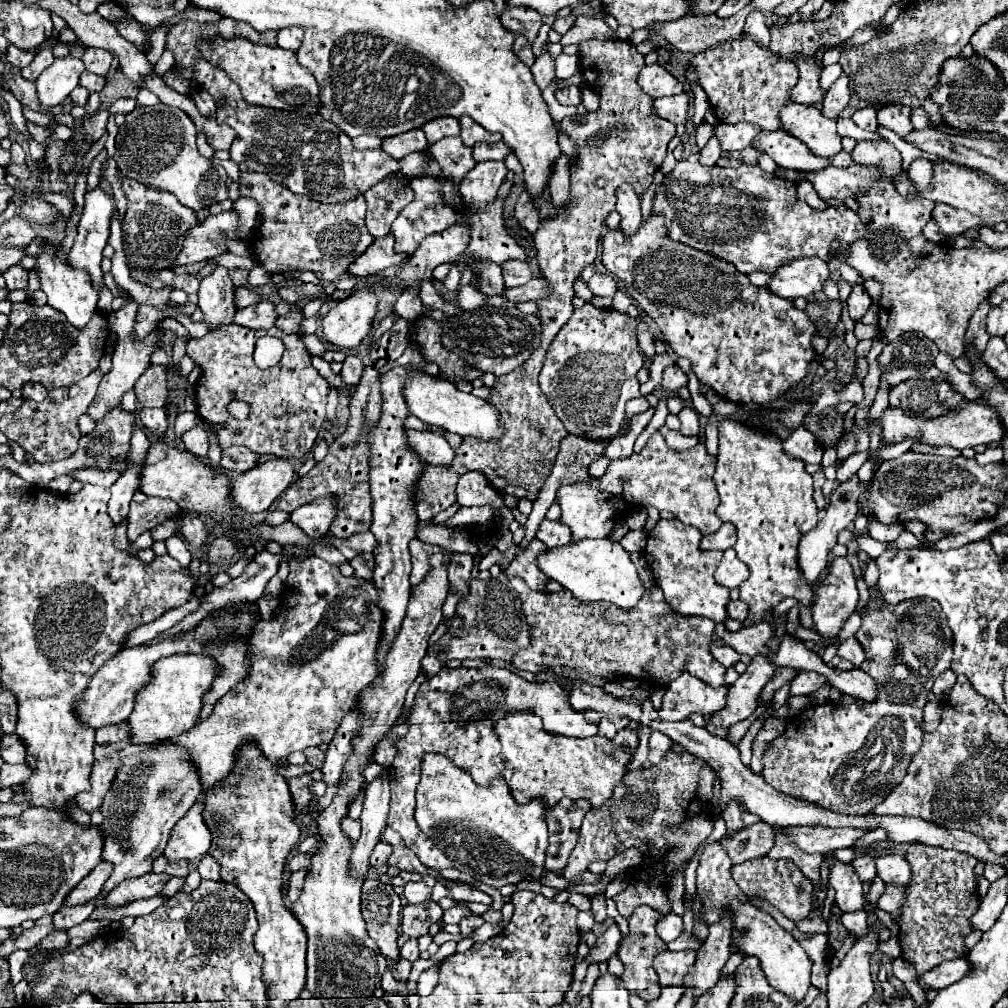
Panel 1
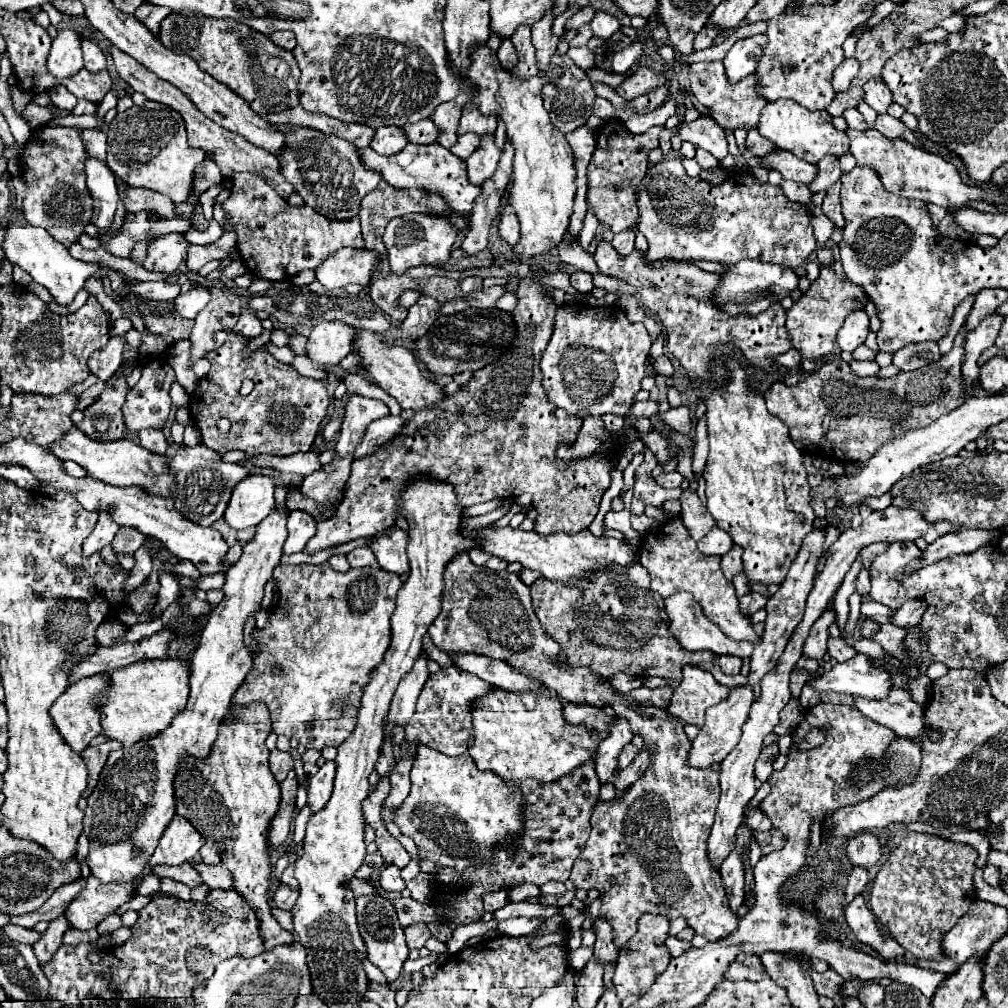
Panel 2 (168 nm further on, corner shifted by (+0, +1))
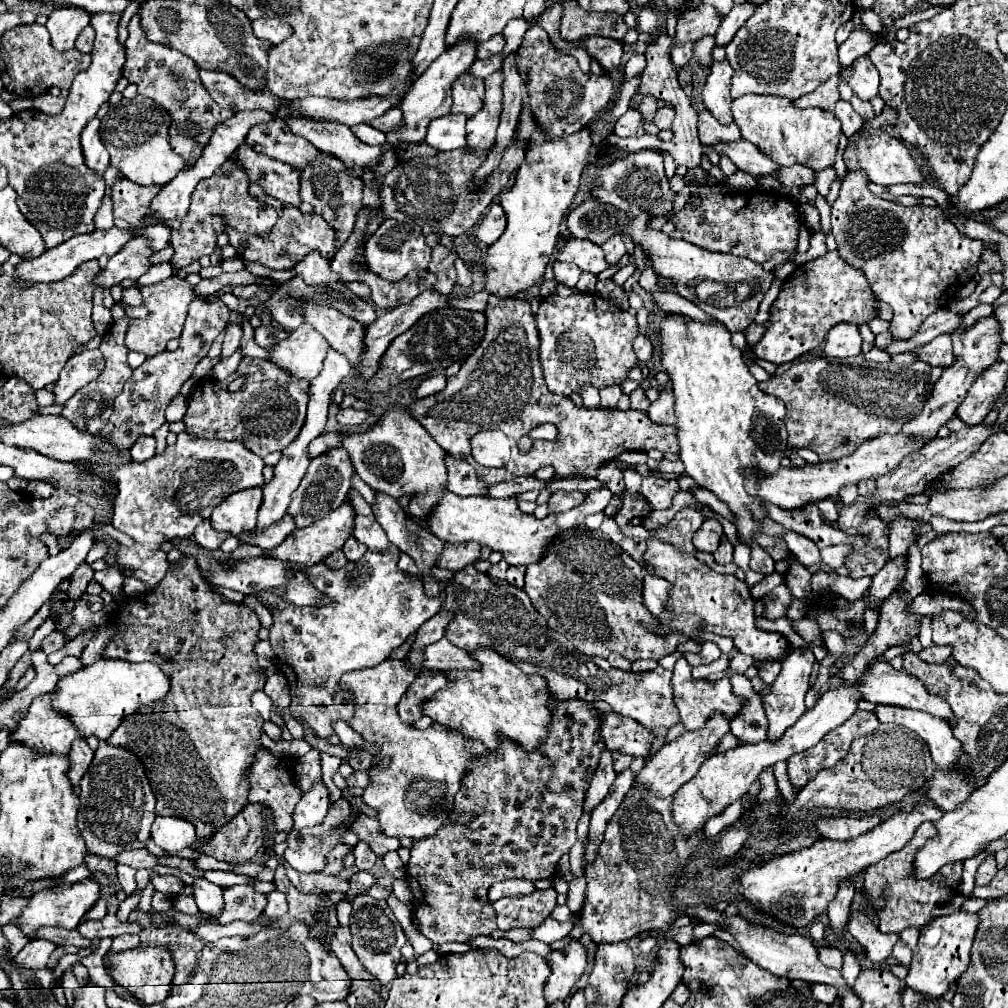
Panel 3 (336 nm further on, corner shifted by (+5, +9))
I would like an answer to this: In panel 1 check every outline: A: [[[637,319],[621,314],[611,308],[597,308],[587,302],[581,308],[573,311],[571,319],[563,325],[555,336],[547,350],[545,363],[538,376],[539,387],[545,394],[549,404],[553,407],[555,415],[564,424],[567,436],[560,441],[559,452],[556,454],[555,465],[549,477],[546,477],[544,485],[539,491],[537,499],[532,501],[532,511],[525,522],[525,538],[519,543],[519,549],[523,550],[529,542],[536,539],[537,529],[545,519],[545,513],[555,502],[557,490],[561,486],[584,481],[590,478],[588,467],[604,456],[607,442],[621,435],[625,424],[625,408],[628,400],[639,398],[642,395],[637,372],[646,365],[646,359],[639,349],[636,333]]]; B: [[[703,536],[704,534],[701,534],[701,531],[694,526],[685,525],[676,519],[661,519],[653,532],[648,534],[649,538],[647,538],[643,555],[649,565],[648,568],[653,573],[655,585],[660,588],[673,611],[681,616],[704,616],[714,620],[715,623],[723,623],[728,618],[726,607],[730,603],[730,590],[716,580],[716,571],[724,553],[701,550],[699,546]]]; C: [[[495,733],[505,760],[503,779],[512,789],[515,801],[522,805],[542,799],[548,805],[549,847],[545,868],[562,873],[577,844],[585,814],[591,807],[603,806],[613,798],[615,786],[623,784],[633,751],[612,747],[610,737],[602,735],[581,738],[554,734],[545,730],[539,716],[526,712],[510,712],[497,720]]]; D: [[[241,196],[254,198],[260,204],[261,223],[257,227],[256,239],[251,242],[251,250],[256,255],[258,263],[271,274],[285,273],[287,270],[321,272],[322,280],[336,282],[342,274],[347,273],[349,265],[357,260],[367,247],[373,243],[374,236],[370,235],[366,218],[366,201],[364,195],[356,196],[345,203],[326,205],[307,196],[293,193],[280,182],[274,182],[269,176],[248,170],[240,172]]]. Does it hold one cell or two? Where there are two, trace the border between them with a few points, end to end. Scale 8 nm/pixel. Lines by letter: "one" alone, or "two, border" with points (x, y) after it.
A: two, border (568, 434), (580, 435), (595, 442), (606, 442)
B: one
C: two, border (548, 807), (555, 805), (563, 798), (573, 800), (583, 798), (590, 807)
D: one

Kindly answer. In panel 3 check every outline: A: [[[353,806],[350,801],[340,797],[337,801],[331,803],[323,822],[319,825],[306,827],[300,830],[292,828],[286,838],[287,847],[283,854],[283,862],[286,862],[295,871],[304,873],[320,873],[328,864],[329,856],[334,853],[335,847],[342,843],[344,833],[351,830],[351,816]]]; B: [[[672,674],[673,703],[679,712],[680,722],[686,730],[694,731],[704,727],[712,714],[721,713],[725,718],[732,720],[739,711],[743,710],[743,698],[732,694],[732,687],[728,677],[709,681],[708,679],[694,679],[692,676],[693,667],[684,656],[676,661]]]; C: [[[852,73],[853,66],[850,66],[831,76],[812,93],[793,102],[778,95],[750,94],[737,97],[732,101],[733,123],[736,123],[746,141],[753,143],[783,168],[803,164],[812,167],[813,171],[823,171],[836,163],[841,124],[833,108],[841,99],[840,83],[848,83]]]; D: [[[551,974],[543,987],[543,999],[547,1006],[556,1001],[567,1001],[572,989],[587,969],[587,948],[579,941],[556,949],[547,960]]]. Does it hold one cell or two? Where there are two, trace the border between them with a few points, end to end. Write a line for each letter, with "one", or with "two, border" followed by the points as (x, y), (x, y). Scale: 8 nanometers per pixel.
A: one
B: one
C: two, border (793, 101), (795, 106), (801, 108), (819, 106), (832, 112)
D: one

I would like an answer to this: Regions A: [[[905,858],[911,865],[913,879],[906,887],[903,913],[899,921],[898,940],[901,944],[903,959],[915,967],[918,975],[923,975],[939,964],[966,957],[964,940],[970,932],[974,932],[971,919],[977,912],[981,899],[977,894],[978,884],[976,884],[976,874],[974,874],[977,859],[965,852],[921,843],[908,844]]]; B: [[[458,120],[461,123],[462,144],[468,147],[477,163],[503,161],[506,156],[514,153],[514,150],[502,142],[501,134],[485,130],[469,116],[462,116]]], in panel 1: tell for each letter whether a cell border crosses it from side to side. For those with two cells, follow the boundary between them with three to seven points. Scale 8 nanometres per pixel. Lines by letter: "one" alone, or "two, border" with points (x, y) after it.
A: one
B: two, border (501, 141), (494, 143), (479, 142), (470, 151)

